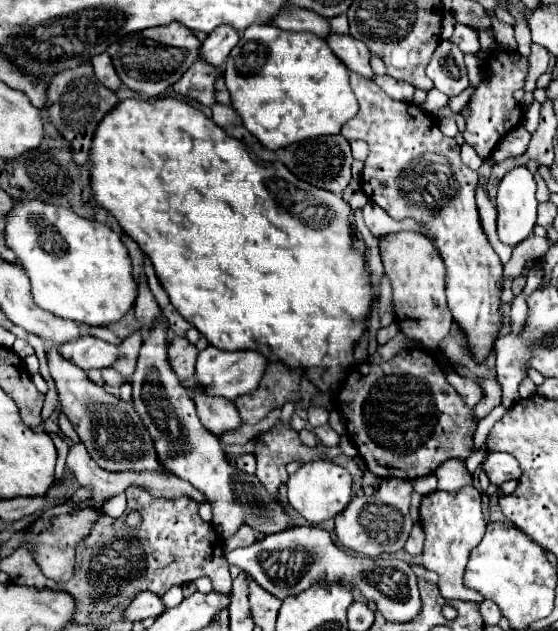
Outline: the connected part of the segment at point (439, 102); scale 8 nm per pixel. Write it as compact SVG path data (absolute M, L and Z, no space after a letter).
M432 88L430 92L428 92L428 98L426 98L426 102L424 102L424 110L426 112L430 112L432 116L438 116L438 110L442 108L442 106L446 106L448 104L448 98L444 98L444 94L442 92L436 92L436 88Z

